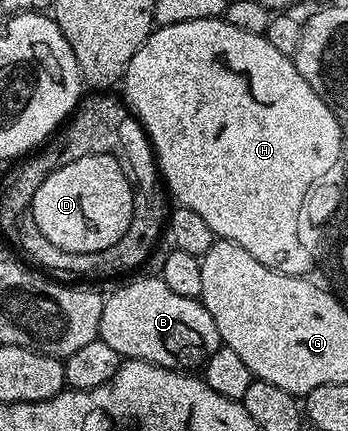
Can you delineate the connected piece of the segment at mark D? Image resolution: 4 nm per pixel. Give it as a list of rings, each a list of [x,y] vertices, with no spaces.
[[[92,155],[84,156],[83,159],[73,160],[72,164],[64,164],[40,188],[32,200],[32,215],[35,217],[36,225],[48,240],[62,248],[65,252],[100,252],[111,244],[116,244],[124,232],[128,232],[128,224],[132,220],[132,200],[134,193],[128,184],[128,176],[120,168],[120,164],[112,156]]]

